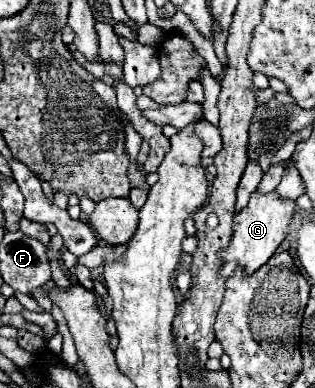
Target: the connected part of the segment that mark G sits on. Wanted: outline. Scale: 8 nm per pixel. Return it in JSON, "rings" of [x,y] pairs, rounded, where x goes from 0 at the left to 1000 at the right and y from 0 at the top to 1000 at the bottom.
{"rings":[[[810,495],[784,536],[740,557],[740,608],[733,608],[727,634],[695,644],[695,665],[708,675],[752,675],[752,686],[771,691],[771,706],[797,711],[867,660],[873,639],[898,624],[917,562],[937,546],[937,536],[943,531],[924,515],[892,515],[886,505],[867,505],[867,500]]]}

